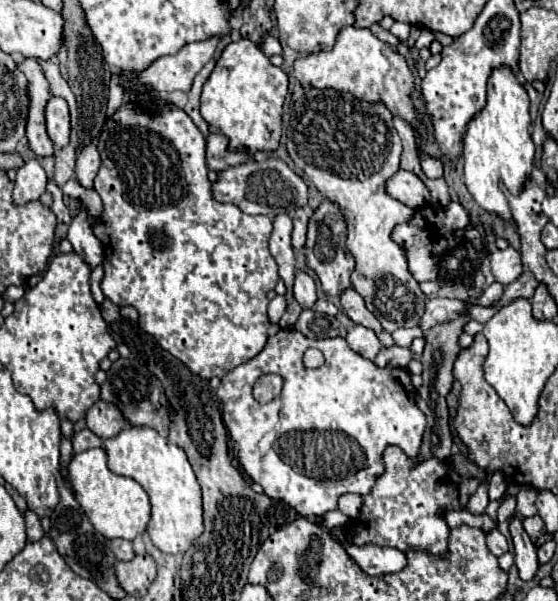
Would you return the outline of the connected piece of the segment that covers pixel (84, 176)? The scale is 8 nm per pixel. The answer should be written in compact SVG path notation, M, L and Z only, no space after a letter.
M89 143L85 145L79 155L77 155L77 163L75 163L75 175L77 175L77 181L91 189L93 187L93 179L97 175L101 167L101 157L99 157L99 151L97 151L97 145L95 143Z

